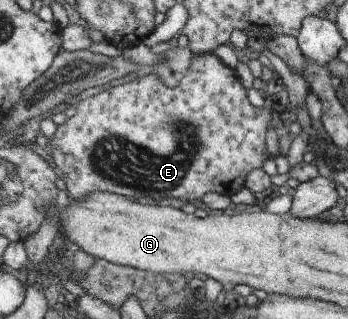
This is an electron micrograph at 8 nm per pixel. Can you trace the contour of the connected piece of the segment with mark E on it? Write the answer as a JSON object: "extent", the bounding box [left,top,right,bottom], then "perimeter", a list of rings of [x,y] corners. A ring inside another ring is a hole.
{"extent":[46,53,277,203],"perimeter":[[[213,53],[192,54],[188,71],[185,75],[180,75],[173,86],[168,86],[162,77],[152,73],[129,83],[110,87],[93,97],[80,101],[76,106],[76,114],[58,126],[55,134],[46,144],[46,148],[53,156],[56,166],[63,172],[69,196],[78,201],[82,201],[82,198],[88,197],[95,191],[109,191],[134,201],[146,203],[159,202],[163,198],[179,198],[186,203],[196,203],[200,202],[200,198],[205,192],[219,192],[219,194],[230,197],[243,188],[245,176],[251,170],[261,168],[265,159],[265,132],[267,132],[267,126],[277,120],[276,113],[272,113],[264,107],[253,107],[245,96],[245,91],[243,86],[239,84],[235,72],[229,70],[229,67],[224,65]]]}

